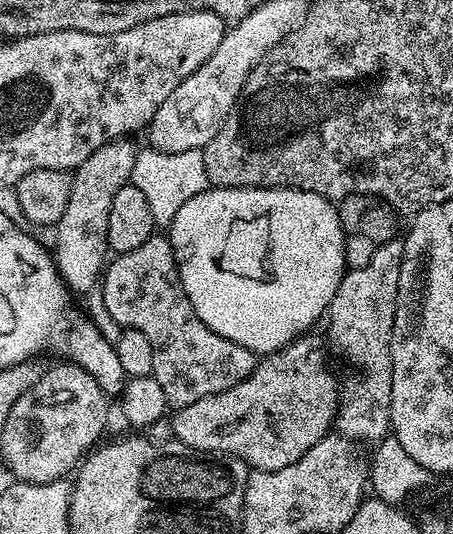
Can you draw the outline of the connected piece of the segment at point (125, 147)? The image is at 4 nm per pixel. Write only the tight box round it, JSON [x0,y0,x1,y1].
[54,140,138,294]

